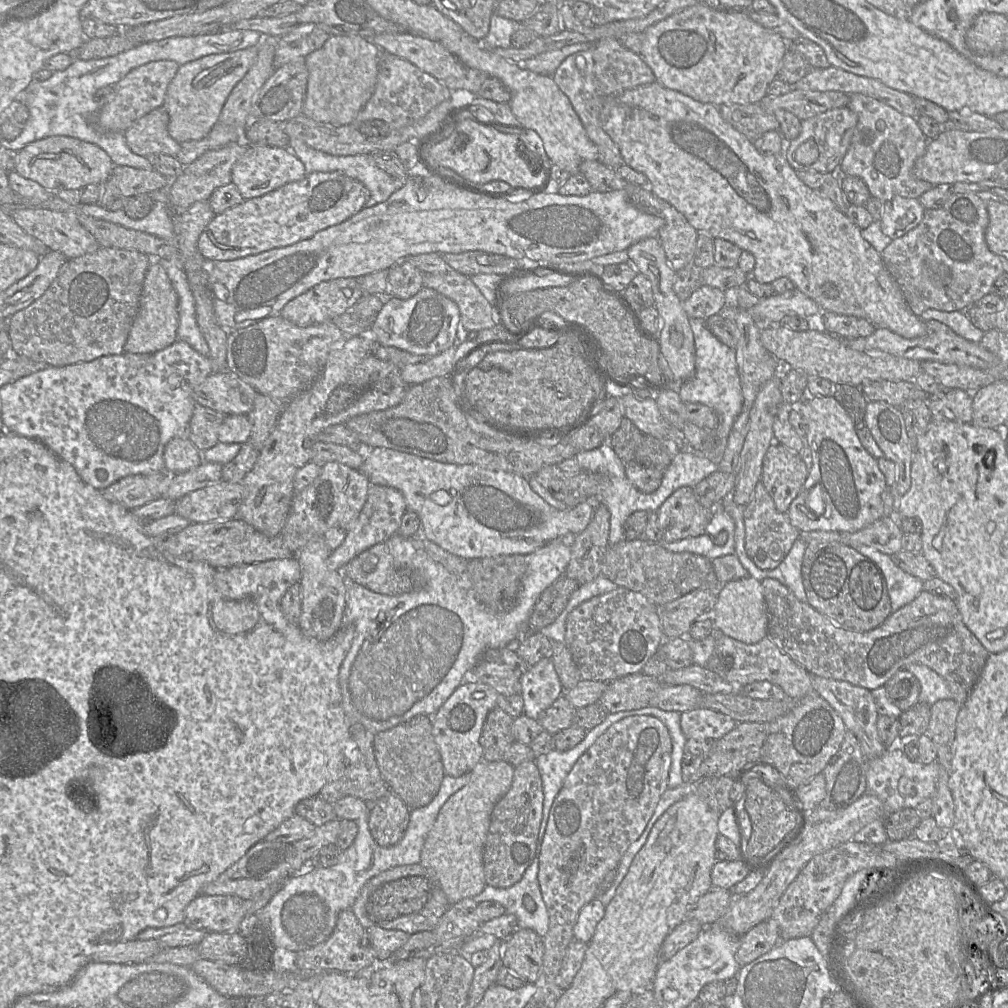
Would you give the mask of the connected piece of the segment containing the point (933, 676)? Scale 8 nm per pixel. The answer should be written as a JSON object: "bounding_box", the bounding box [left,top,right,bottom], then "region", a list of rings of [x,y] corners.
{"bounding_box":[902,664,953,705],"region":[[[910,664],[902,670],[911,672],[920,683],[918,702],[933,705],[939,700],[953,698],[947,682],[934,670],[922,664]]]}

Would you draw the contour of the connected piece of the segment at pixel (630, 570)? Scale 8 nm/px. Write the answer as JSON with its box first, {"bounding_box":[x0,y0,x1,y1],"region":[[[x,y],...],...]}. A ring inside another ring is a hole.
{"bounding_box":[601,540,722,607],"region":[[[644,540],[608,545],[603,555],[601,575],[618,587],[644,595],[658,607],[697,589],[707,589],[718,596],[722,586],[708,558],[688,552],[673,553]]]}

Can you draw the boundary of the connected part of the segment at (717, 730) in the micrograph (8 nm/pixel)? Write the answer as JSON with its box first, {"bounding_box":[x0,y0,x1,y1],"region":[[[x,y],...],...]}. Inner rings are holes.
{"bounding_box":[680,708,737,740],"region":[[[697,708],[681,713],[680,726],[686,739],[718,740],[729,733],[737,722],[721,712]]]}

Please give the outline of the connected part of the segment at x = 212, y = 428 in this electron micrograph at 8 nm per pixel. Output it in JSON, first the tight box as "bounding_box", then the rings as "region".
{"bounding_box":[188,405,225,452],"region":[[[196,405],[189,422],[188,439],[204,452],[218,443],[218,430],[225,419],[225,414]]]}

